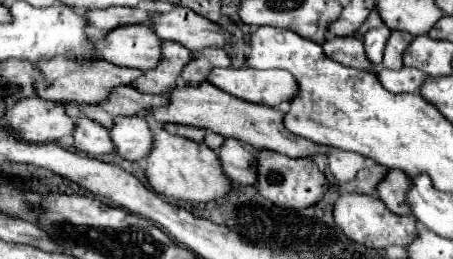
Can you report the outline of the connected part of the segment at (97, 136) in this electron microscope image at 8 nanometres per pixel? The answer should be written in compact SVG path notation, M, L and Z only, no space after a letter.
M87 117L77 119L77 127L75 127L75 147L85 153L85 155L107 155L107 153L115 153L113 141L109 139L109 129L105 129L101 123L91 121Z

